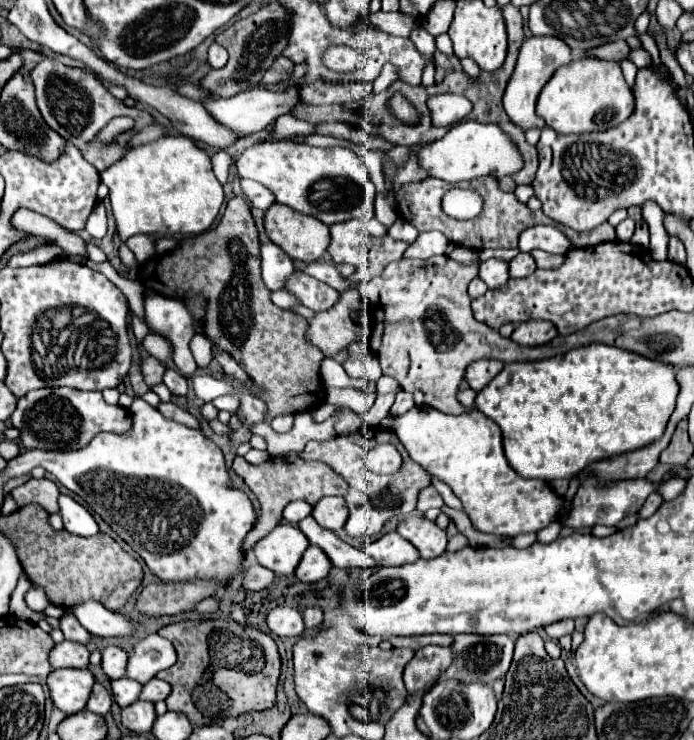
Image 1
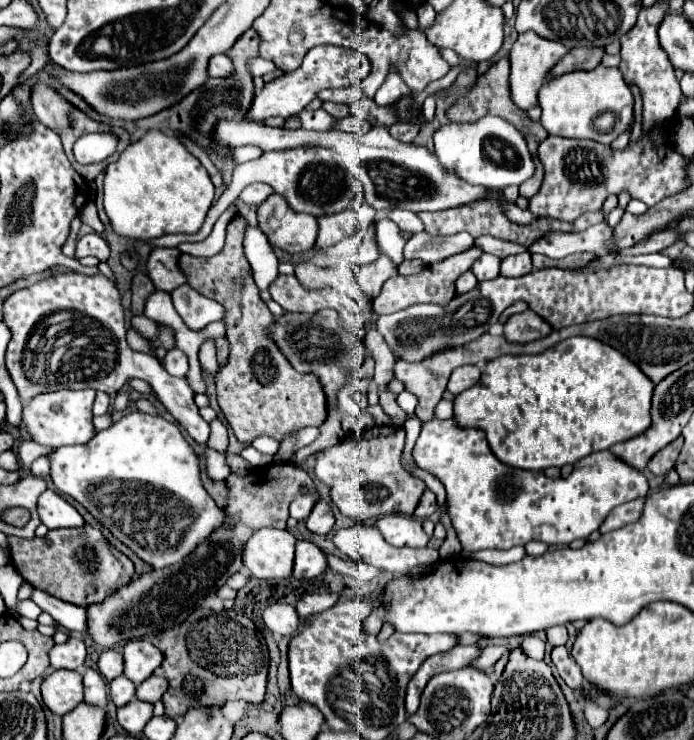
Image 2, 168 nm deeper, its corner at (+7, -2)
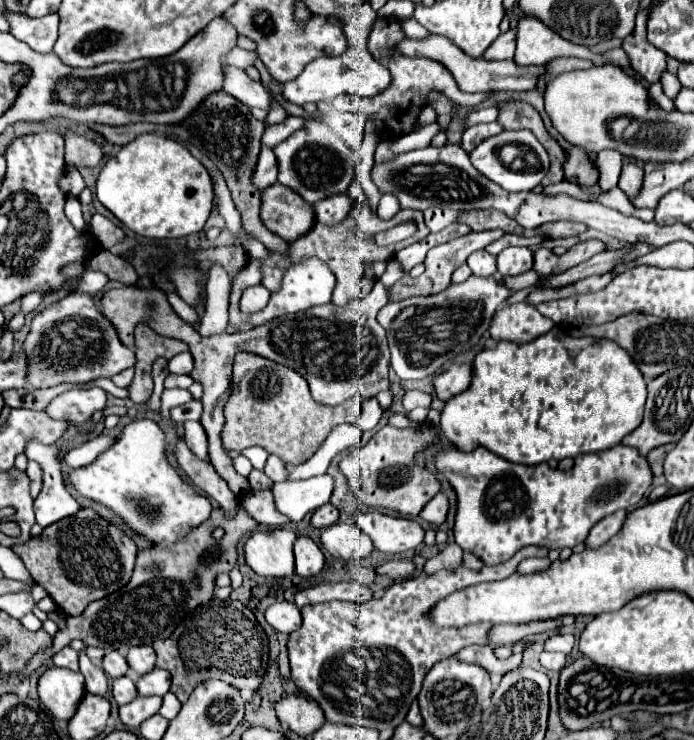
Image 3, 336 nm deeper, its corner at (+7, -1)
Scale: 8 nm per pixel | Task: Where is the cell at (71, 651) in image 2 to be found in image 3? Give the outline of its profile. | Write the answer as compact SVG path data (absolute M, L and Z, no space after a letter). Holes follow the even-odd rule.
M65 646L53 656L53 664L59 668L69 668L69 670L79 670L79 652L73 650L71 646Z

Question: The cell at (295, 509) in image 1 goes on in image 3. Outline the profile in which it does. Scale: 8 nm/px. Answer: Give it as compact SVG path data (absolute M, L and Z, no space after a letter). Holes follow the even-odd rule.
M329 474L313 476L307 480L285 480L273 484L275 506L289 520L299 522L305 514L329 502L333 492L333 478Z

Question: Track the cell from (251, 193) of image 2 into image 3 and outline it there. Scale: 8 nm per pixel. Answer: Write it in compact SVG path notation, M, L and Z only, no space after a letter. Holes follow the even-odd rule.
M261 148L257 166L253 170L251 182L255 188L265 190L277 182L277 168L275 168L275 154L271 148Z

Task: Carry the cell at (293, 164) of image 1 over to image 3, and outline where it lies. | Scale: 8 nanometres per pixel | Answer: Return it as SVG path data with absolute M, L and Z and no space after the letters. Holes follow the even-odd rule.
M307 118L307 126L273 148L279 168L279 184L297 192L305 202L317 204L335 194L347 194L349 184L355 180L355 168L347 166L349 148L345 142L323 122Z

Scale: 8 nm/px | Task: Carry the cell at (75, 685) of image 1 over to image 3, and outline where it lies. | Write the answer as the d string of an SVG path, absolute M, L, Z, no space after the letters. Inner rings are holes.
M47 668L39 678L39 700L57 720L69 720L85 696L83 688L81 672Z

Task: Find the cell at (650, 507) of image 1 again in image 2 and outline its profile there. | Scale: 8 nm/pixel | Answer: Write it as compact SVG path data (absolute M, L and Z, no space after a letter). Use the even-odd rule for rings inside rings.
M635 499L631 503L623 503L619 505L615 511L611 511L607 515L607 521L603 521L603 525L599 527L599 533L607 533L607 531L613 531L617 527L625 527L633 521L637 521L641 517L641 511L643 511L643 499Z

